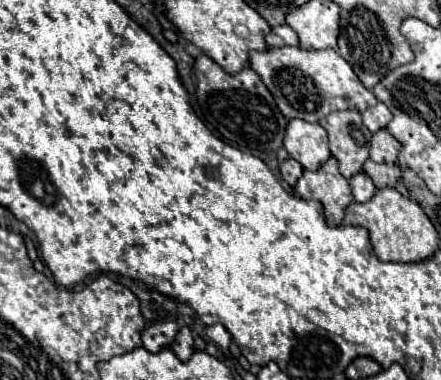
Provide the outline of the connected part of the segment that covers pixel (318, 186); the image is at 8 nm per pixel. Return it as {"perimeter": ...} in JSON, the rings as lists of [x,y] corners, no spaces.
{"perimeter":[[[329,157],[329,161],[317,171],[305,169],[293,191],[303,199],[321,201],[325,219],[331,227],[343,223],[345,209],[353,201],[349,181],[339,173],[335,157]]]}

